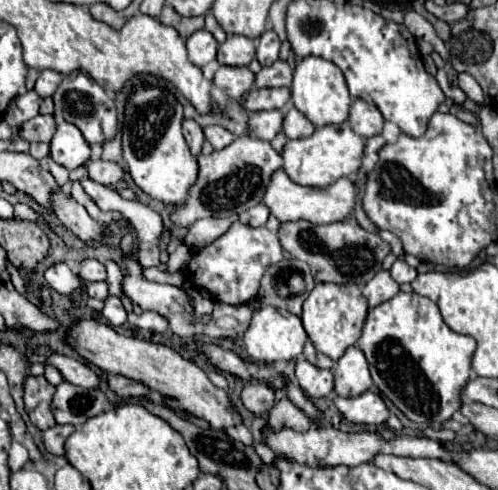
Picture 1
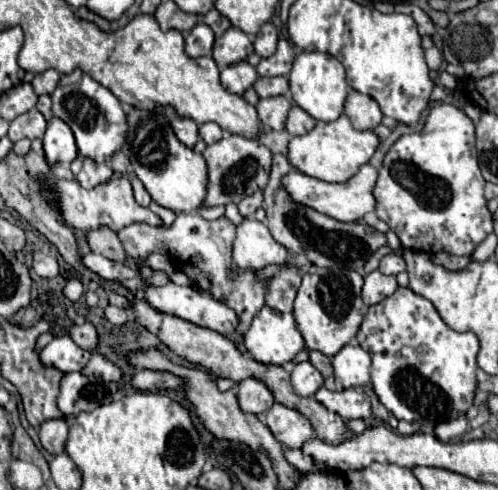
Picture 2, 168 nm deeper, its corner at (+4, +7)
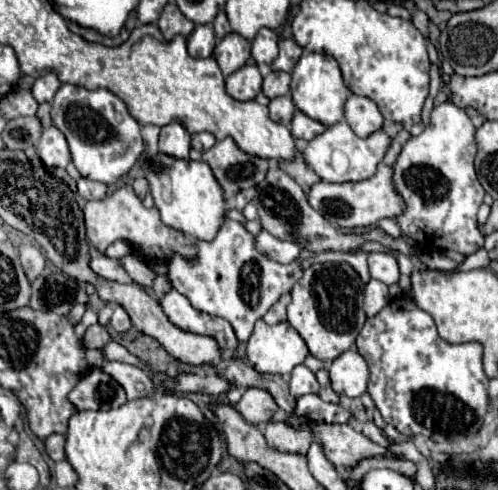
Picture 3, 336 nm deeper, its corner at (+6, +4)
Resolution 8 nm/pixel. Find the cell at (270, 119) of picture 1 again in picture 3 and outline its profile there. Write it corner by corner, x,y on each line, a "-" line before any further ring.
283,95
283,97
275,97
271,103
269,103
269,113
271,113
271,119
281,123
281,125
289,125
293,115
295,115
295,103
289,95

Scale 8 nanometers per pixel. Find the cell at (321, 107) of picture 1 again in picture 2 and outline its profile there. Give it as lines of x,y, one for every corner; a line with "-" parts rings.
323,52
297,54
291,74
289,74
289,84
291,84
291,94
293,94
295,104
301,106
315,120
331,122
343,114
343,104
345,104
349,86
345,82
345,68
337,58

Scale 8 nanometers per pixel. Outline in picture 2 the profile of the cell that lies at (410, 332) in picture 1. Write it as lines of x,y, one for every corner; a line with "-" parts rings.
397,288
379,304
369,306
357,342
371,354
373,390
395,418
437,426
469,410
477,390
475,356
479,340
473,332
451,330
435,306
411,288

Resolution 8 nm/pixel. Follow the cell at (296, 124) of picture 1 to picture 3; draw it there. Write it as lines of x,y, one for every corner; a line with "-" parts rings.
297,111
297,115
295,115
293,121
291,121
291,133
295,135
295,139
305,139
305,141
309,141
309,139
321,135
323,131
325,131
325,125
323,125
323,123
307,117
307,115
301,113
301,111

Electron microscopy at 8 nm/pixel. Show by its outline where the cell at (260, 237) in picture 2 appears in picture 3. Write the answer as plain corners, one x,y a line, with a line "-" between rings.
265,229
257,235
257,249
265,255
269,255
271,259
279,261
279,263
291,263
299,257
301,253
301,245
295,241
283,241
273,237
271,233
267,233

